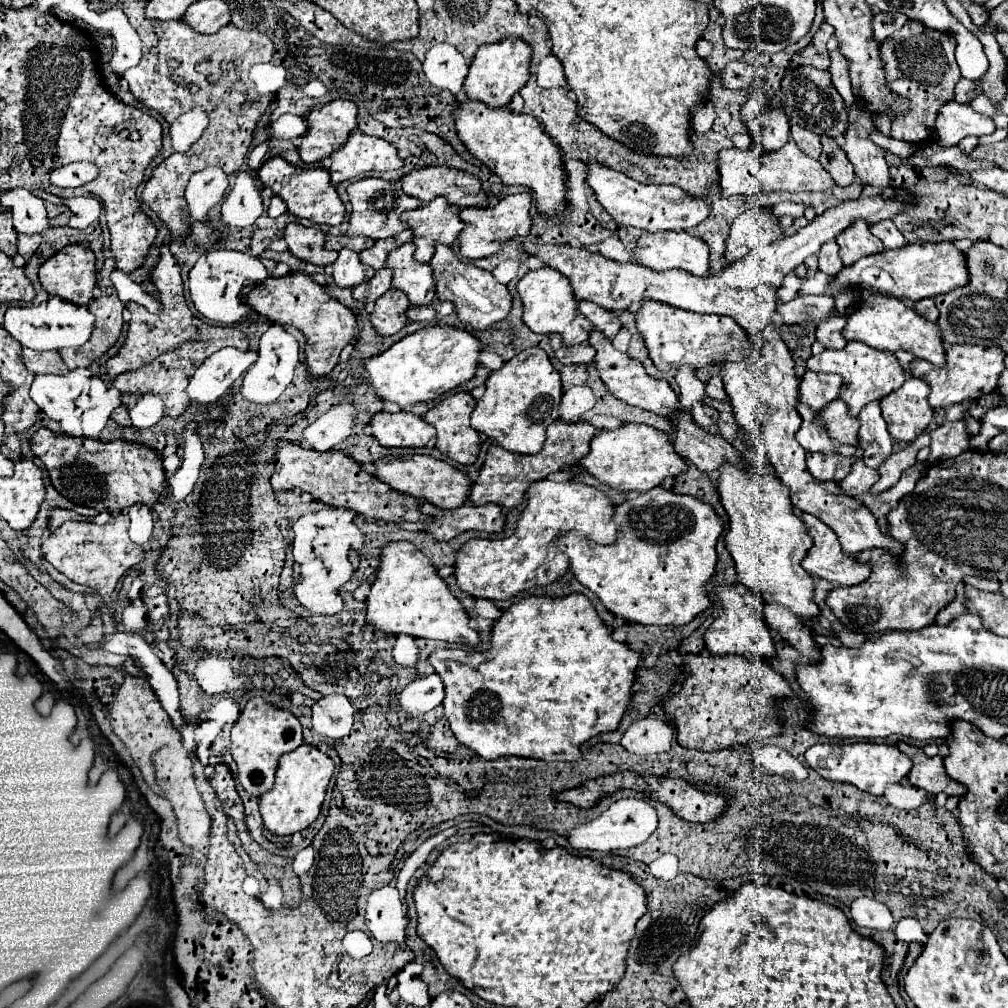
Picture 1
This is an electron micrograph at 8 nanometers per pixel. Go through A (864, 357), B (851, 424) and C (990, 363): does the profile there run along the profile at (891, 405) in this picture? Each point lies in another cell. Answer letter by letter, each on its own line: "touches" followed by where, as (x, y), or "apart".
A: touches (895, 389)
B: apart
C: touches (928, 387)

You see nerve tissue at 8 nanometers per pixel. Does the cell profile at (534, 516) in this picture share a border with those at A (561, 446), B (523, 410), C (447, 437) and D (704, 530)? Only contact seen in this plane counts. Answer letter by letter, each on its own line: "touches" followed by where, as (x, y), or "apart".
A: touches (528, 486)
B: apart
C: apart
D: touches (615, 533)

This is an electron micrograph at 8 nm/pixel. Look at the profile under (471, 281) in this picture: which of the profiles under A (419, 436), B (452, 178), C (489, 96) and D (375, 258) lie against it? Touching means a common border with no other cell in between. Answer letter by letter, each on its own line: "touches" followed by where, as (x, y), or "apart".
A: apart
B: apart
C: apart
D: apart

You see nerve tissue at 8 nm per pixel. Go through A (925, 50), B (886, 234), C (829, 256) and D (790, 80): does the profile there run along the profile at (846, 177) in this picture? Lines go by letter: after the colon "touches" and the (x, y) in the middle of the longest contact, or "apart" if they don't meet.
A: apart
B: apart
C: apart
D: touches (827, 135)

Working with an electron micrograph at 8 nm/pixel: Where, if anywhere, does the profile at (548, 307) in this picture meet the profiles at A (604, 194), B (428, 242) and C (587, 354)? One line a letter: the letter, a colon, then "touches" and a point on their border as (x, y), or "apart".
A: apart
B: apart
C: touches (563, 341)

